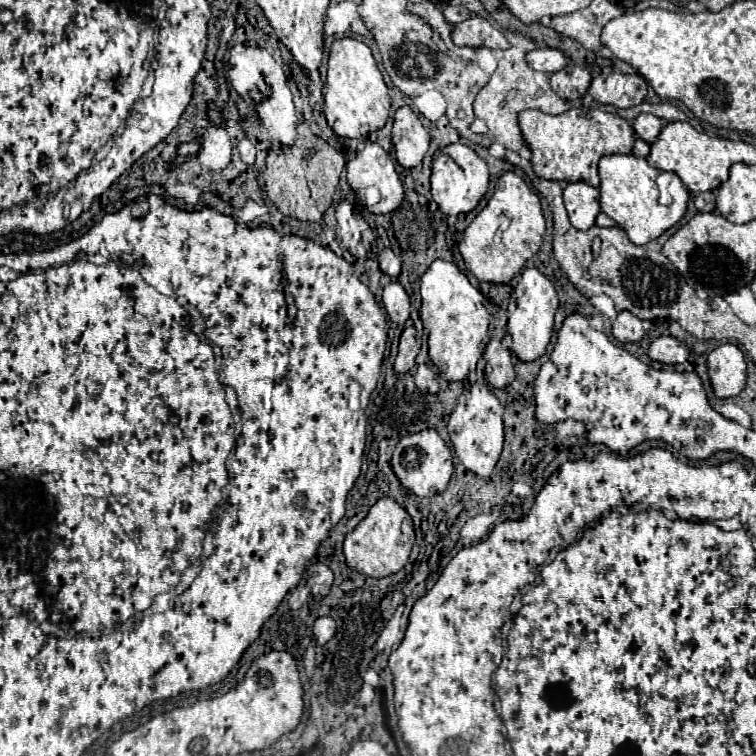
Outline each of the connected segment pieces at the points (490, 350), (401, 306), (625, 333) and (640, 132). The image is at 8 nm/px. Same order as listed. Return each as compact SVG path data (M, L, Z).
M492 339L486 345L484 351L484 361L486 361L486 369L484 369L484 377L490 385L498 385L498 389L504 389L506 385L510 385L514 381L514 367L512 367L512 355L508 349L502 347L500 339Z
M392 281L390 285L384 287L382 305L394 325L402 327L406 323L406 319L410 317L410 297L398 281Z
M620 311L618 317L612 321L612 335L620 341L620 343L632 343L632 341L640 341L644 335L642 329L642 321L632 315L630 311Z
M640 113L640 115L634 119L632 127L634 127L634 135L636 135L638 139L644 139L646 143L654 143L654 139L656 139L658 133L662 131L664 123L662 123L662 119L658 119L656 115Z

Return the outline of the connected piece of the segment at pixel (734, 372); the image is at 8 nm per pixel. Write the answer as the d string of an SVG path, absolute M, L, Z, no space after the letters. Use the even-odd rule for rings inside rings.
M720 345L708 355L708 377L716 397L736 397L746 385L746 363L742 351L732 345Z

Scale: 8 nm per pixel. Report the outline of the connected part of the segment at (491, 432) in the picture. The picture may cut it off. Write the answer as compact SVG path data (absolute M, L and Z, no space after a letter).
M474 383L468 389L468 393L462 393L458 397L458 405L450 415L448 431L450 441L454 445L454 453L460 459L460 463L478 477L490 477L502 453L504 425L502 425L502 405L486 385Z

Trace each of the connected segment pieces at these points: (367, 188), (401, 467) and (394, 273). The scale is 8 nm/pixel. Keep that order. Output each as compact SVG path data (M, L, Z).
M368 143L362 151L358 151L354 159L348 161L346 179L348 179L348 185L354 189L358 201L366 205L366 209L372 213L392 213L404 199L404 189L396 175L394 163L390 155L376 143Z
M424 429L420 433L402 437L392 453L390 463L392 463L394 475L400 479L402 487L406 487L408 491L412 491L418 497L430 497L430 495L442 493L454 471L452 453L436 429Z
M384 249L380 253L380 269L390 275L390 277L398 277L400 275L400 259L392 253L392 249Z

